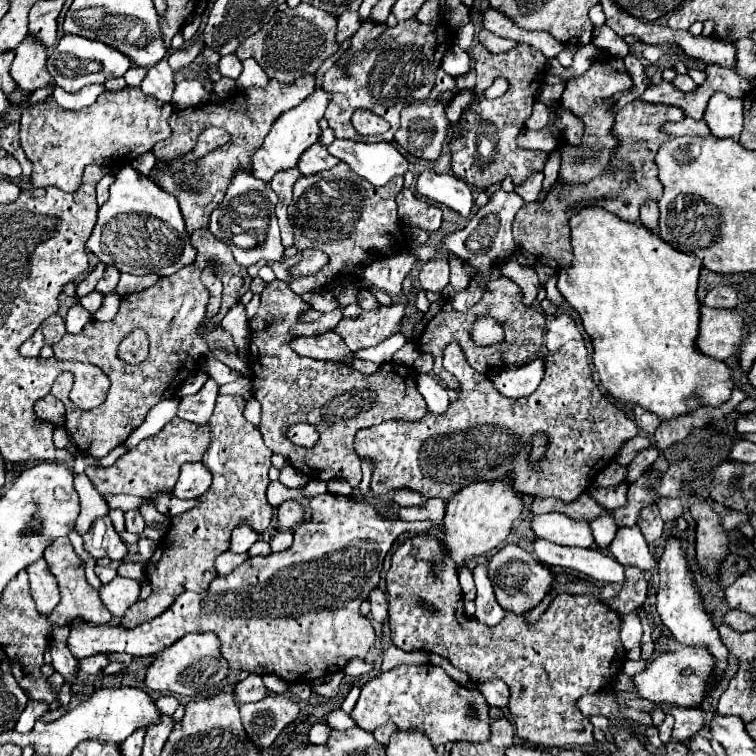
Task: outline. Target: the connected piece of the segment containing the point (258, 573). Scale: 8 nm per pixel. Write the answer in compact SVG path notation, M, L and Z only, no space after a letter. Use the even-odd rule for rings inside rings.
M318 494L308 498L308 518L294 528L294 544L276 554L248 558L228 576L216 576L210 590L196 594L184 592L164 614L152 622L144 622L138 628L126 630L120 626L92 626L86 622L70 626L68 648L74 658L86 658L94 654L126 652L130 656L152 656L190 632L214 632L220 640L220 654L234 670L246 670L254 674L276 674L278 678L296 684L312 682L338 672L350 658L364 658L374 644L374 628L368 618L360 616L360 604L378 586L384 558L398 536L406 532L426 534L434 522L402 522L382 518L368 502L354 502L348 496Z

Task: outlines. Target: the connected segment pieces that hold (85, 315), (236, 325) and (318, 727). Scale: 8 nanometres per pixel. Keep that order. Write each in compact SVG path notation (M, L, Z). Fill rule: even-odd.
M74 304L68 308L68 316L66 316L66 330L70 334L78 334L84 324L88 324L92 320L92 314L88 310L84 310L80 304Z
M238 302L234 304L226 316L222 318L220 326L232 334L234 342L236 342L236 348L238 348L238 356L242 360L246 360L248 356L248 346L250 346L250 336L248 336L248 318L246 318L246 312L244 312L244 306Z
M316 723L309 730L309 742L314 745L325 744L332 729L325 723Z

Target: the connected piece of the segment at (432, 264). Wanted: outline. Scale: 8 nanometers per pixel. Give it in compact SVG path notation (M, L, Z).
M432 258L420 270L420 286L424 290L440 292L448 284L448 260L446 258Z

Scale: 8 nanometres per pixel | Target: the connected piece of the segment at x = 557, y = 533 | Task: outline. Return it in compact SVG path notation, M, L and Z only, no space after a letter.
M560 512L538 514L532 518L532 532L540 540L560 546L590 548L594 544L590 524L586 520L572 520Z

